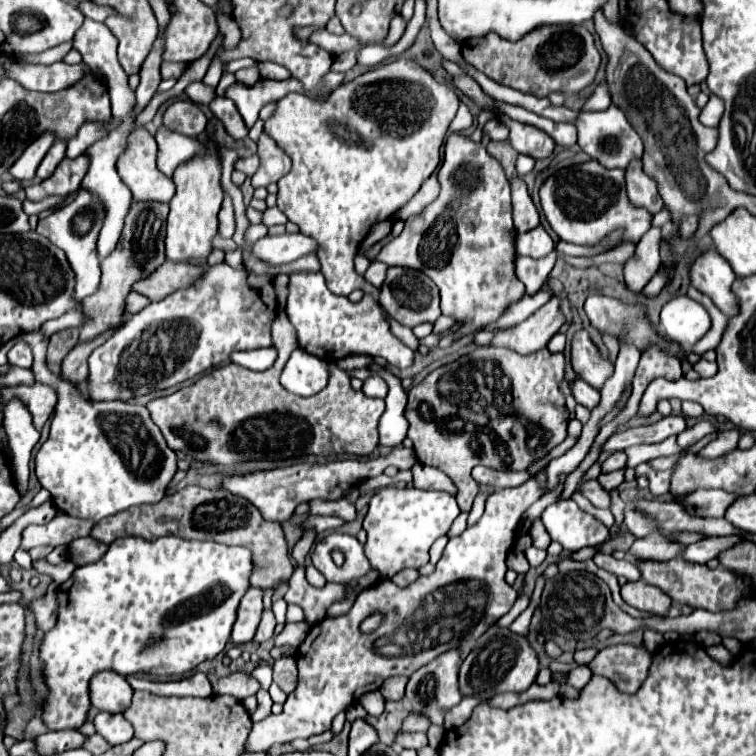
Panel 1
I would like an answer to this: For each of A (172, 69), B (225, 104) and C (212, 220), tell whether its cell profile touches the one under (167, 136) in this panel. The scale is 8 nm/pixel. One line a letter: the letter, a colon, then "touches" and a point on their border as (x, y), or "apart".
A: apart
B: apart
C: touches (190, 159)

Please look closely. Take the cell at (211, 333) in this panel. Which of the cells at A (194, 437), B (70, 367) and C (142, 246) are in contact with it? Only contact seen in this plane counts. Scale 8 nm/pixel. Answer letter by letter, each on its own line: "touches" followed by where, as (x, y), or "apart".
A: touches (205, 372)
B: touches (92, 351)
C: touches (121, 324)

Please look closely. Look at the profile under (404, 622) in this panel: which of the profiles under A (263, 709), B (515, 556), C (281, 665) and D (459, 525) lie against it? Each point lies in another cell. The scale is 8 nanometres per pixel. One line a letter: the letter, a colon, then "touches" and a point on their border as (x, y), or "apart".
A: touches (262, 719)
B: touches (506, 558)
C: touches (297, 674)
D: touches (460, 533)

